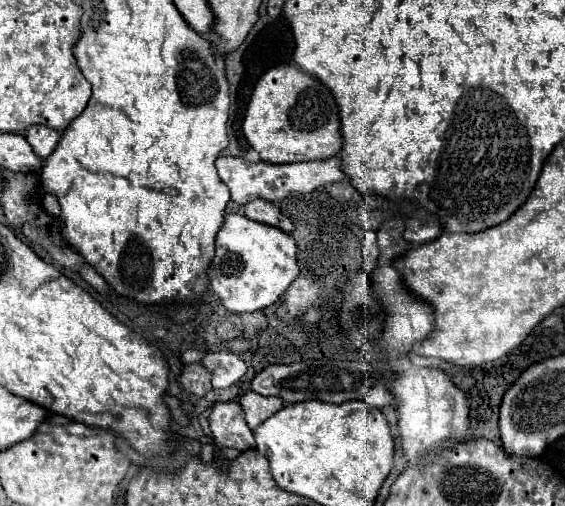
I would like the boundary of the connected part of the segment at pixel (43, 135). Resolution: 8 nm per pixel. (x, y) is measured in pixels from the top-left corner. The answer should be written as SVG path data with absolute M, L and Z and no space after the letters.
M30 126L26 130L26 140L30 142L34 154L38 154L38 158L46 160L54 152L54 148L58 144L60 132L46 130L46 126Z

